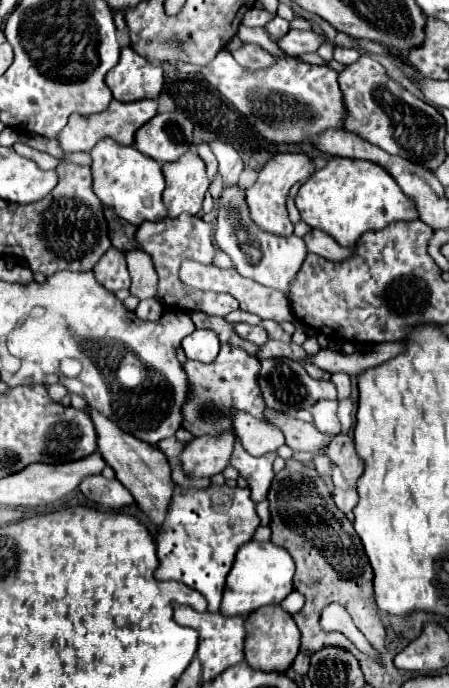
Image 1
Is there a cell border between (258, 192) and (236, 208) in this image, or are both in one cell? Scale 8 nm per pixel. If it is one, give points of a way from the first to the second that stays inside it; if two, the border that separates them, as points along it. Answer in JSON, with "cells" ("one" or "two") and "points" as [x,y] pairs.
{"cells":"two","points":[[245,193],[249,217],[251,217],[251,221],[256,226],[260,227],[260,230],[272,233],[274,236],[283,237],[292,236],[293,233]]}

